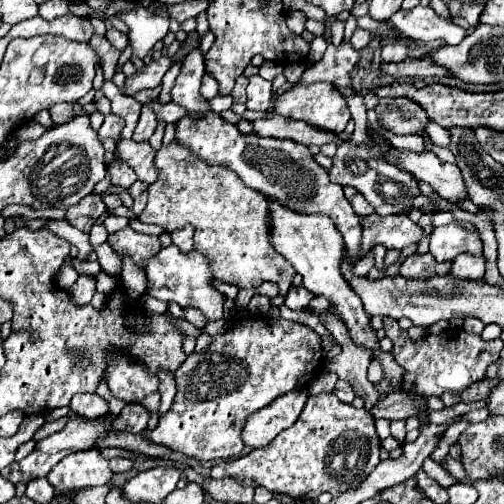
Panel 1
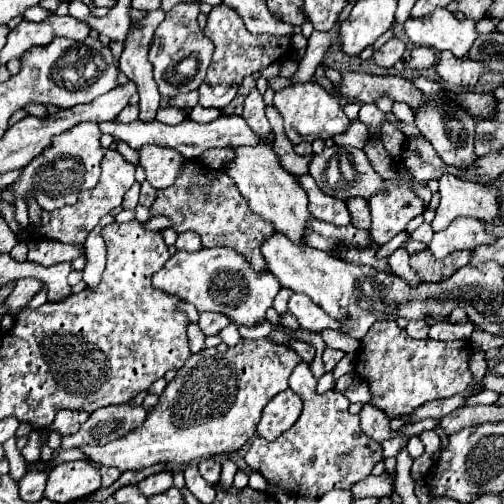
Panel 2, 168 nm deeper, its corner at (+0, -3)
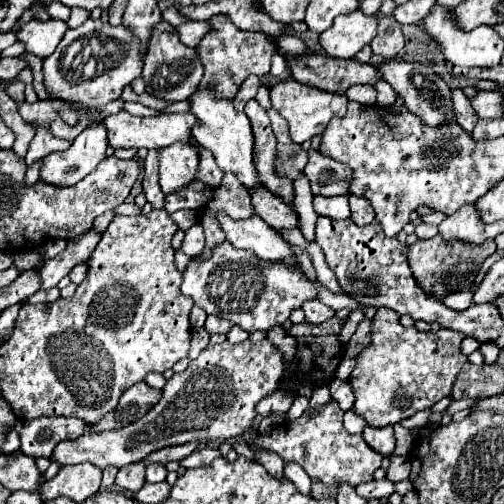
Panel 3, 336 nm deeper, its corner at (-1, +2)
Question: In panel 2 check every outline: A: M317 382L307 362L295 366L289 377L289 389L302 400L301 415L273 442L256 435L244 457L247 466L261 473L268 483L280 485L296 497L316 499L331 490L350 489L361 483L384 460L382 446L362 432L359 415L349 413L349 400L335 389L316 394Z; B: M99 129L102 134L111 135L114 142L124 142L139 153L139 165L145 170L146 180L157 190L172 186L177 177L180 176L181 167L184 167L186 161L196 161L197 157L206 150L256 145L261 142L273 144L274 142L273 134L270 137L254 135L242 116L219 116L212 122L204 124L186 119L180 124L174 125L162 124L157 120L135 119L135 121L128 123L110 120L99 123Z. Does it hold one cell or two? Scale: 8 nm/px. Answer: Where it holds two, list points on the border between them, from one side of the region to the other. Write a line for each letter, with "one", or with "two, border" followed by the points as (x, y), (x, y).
A: one
B: two, border (136, 150), (145, 144), (154, 144), (175, 149), (187, 159)

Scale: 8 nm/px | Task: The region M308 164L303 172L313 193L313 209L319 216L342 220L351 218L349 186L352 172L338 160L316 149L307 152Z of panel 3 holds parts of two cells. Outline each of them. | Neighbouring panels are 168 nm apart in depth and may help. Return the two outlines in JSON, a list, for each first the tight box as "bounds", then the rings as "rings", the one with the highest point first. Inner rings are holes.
[{"bounds":[303,149,352,196],"rings":[[[310,149],[307,152],[308,164],[305,165],[303,172],[305,178],[309,180],[313,196],[349,196],[349,186],[351,183],[352,172],[338,160],[331,159],[327,155],[321,154],[316,149]]]},{"bounds":[313,196,351,220],"rings":[[[313,196],[313,209],[319,216],[342,220],[351,218],[349,196]]]}]

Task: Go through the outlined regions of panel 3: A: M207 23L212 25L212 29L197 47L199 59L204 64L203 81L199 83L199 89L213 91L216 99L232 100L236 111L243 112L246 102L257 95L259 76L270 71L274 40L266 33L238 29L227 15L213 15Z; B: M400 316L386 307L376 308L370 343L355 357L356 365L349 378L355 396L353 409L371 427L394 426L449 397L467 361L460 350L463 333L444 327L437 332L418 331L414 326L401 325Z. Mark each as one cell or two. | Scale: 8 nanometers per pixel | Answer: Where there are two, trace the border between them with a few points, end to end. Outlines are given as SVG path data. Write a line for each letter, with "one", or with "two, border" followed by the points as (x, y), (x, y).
A: two, border (258, 76), (250, 74), (241, 83), (236, 94), (230, 99)
B: one

